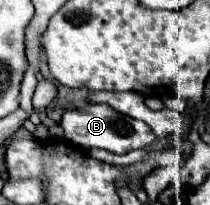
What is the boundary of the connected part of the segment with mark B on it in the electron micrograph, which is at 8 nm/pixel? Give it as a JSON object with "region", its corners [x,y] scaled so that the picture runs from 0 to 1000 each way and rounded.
{"region":[[[410,507],[381,537],[305,537],[286,605],[305,624],[314,683],[343,693],[352,712],[400,722],[400,732],[495,722],[495,732],[543,741],[543,751],[610,751],[629,732],[695,722],[743,683],[733,644],[686,595],[638,585],[638,576],[600,576],[590,556],[562,556],[552,537],[486,517],[486,507]]]}

